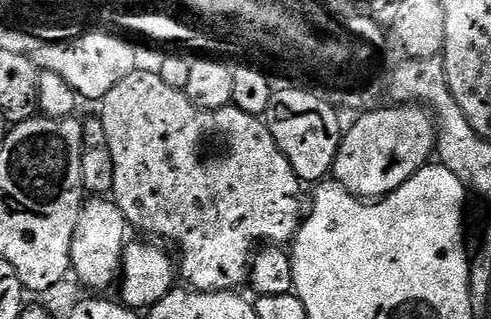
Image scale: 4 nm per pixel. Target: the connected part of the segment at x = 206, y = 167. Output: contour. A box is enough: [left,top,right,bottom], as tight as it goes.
[99,71,303,291]

